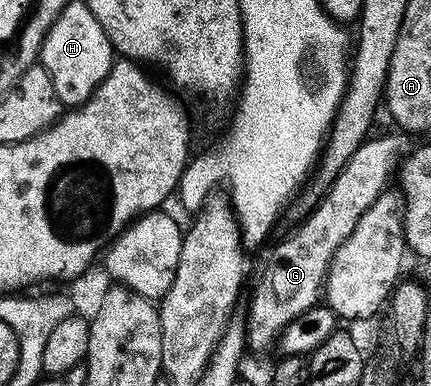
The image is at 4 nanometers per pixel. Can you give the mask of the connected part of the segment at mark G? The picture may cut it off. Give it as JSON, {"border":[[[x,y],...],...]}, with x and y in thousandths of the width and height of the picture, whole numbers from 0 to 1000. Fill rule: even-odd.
{"border":[[[914,339],[900,352],[870,347],[845,363],[749,508],[738,510],[731,536],[710,552],[712,562],[631,648],[582,756],[582,790],[568,816],[573,896],[585,915],[636,904],[661,845],[742,785],[773,658],[782,658],[791,627],[819,606],[828,575],[838,575],[838,554],[875,523],[882,503],[900,495],[905,477],[898,474],[905,466],[910,474],[935,407],[947,402],[947,355],[933,339]]]}

